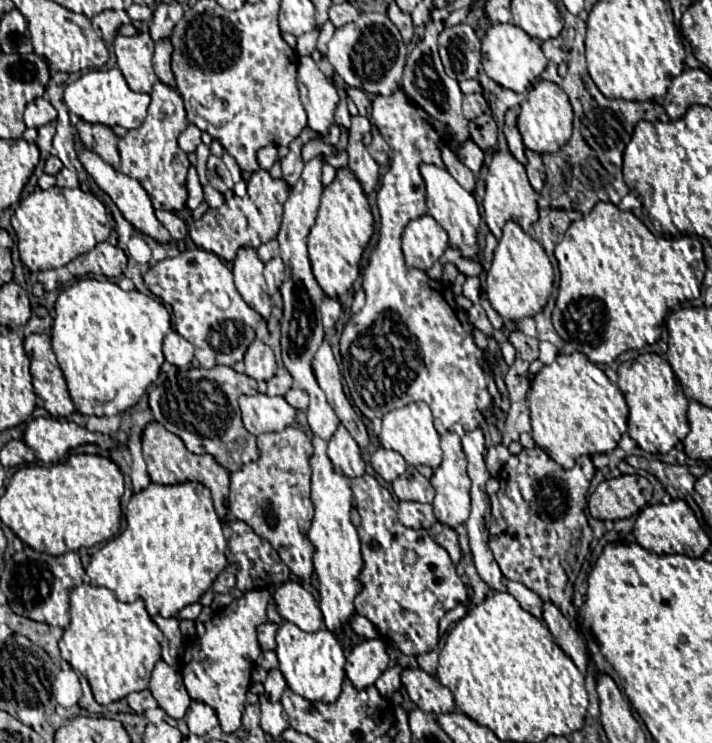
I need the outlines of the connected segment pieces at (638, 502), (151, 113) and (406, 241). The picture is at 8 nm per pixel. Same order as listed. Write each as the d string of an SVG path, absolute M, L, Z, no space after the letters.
M622 475L618 479L600 483L588 499L590 515L600 521L618 521L636 515L640 508L648 504L651 494L645 493L640 485L639 493L630 493L626 487L634 487L632 475Z
M160 81L154 85L150 97L152 103L148 107L146 121L138 129L128 131L118 143L118 151L122 157L120 171L136 179L146 189L156 211L164 209L180 213L186 209L186 199L188 199L186 175L190 167L186 153L178 147L178 135L188 127L186 111L180 93L176 89L170 89L168 85L162 85Z
M432 215L412 219L402 233L402 253L408 267L426 271L448 247L448 233Z

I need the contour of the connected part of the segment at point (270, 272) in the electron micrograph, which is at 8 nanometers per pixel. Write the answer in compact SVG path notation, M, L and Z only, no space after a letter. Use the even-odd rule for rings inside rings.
M274 257L266 263L264 277L266 277L266 283L270 287L270 293L276 293L278 287L282 285L282 281L284 281L284 263L282 263L280 257Z

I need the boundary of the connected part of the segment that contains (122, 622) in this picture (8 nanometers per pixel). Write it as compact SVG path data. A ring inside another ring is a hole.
M82 583L70 593L70 617L70 627L60 639L62 659L88 679L100 705L110 705L128 693L148 689L150 673L162 659L158 640L162 640L163 634L146 613L142 599L122 603L106 587Z

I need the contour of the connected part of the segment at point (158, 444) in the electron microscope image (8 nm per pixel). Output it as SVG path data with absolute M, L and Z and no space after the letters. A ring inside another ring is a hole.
M152 421L142 435L142 449L144 449L144 461L148 465L148 475L154 483L158 485L178 485L178 483L186 483L186 481L196 481L202 483L204 487L210 489L212 493L212 501L214 501L214 509L216 515L220 517L220 521L226 525L226 499L228 499L228 489L230 489L230 475L226 469L222 469L214 457L210 455L194 455L190 453L184 443L174 437L174 433L162 429L162 425L158 425L156 421Z

